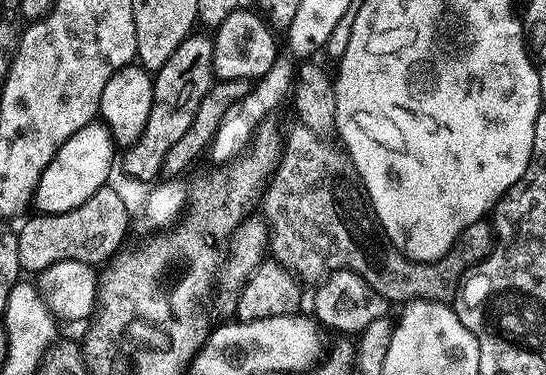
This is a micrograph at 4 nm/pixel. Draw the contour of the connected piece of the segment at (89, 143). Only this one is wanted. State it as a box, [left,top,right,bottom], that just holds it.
[34,122,116,214]

